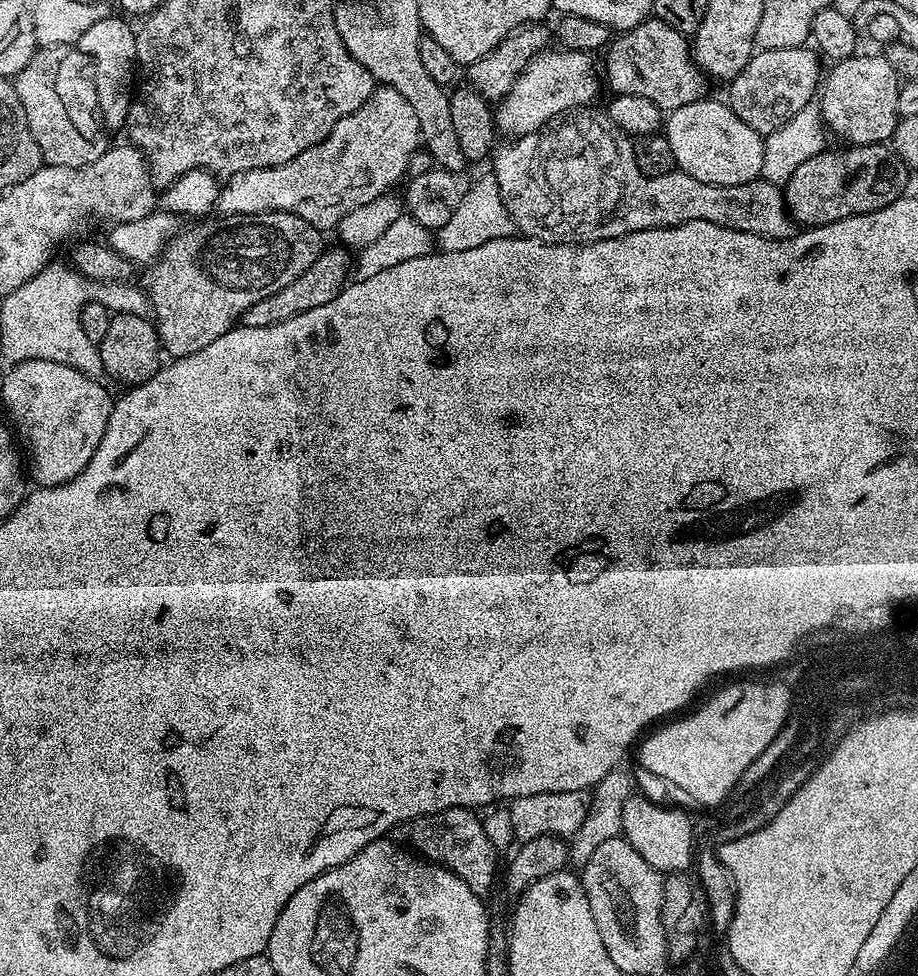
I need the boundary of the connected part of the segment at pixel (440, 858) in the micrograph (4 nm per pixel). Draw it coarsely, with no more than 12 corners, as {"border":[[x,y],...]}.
{"border":[[471,808],[399,825],[399,839],[481,898],[498,884],[496,844]]}

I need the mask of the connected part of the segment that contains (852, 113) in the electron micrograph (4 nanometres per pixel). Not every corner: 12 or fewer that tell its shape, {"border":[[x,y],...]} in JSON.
{"border":[[882,54],[827,69],[825,129],[854,144],[891,141],[902,81]]}

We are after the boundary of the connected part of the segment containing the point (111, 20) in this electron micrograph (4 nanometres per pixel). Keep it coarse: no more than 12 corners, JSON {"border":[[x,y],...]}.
{"border":[[115,14],[78,42],[105,129],[134,99],[136,32]]}

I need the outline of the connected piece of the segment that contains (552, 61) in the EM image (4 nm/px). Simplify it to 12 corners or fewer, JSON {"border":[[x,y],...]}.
{"border":[[539,52],[494,108],[515,138],[593,103],[587,52]]}

